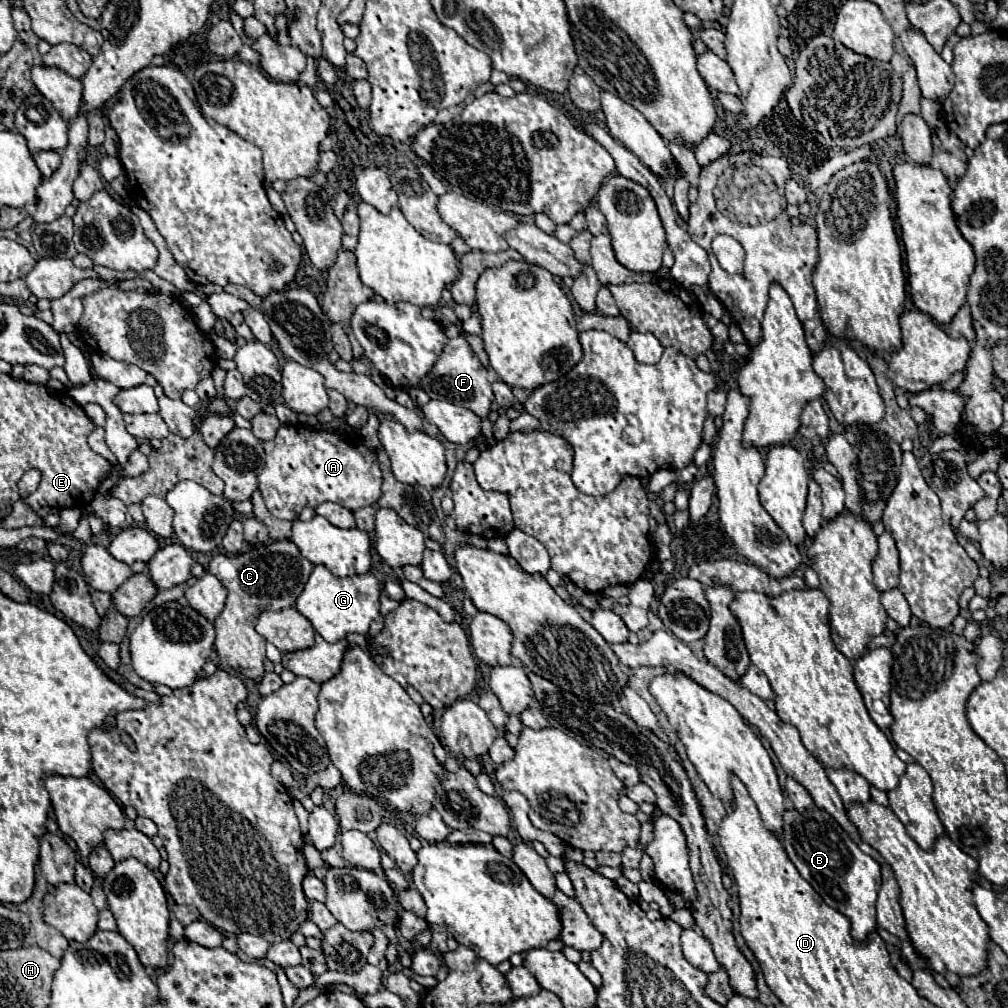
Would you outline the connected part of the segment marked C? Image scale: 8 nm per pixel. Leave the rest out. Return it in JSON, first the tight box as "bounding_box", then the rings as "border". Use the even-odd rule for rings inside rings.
{"bounding_box":[207,539,313,681],"border":[[[289,539],[257,543],[253,545],[253,549],[239,555],[213,555],[207,571],[213,573],[229,591],[225,609],[213,623],[217,631],[215,649],[223,663],[241,671],[253,681],[261,679],[261,675],[265,673],[265,639],[255,631],[255,621],[267,609],[293,607],[309,579],[311,569],[313,563],[309,563]]]}

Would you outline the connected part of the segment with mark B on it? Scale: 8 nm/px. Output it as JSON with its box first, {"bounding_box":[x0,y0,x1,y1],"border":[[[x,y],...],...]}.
{"bounding_box":[781,805,881,941],"border":[[[815,805],[811,811],[787,809],[783,813],[781,841],[801,877],[811,883],[827,905],[849,917],[853,939],[863,941],[869,931],[877,927],[875,901],[881,883],[881,865],[871,855],[863,853],[847,831],[827,815],[827,811]]]}

